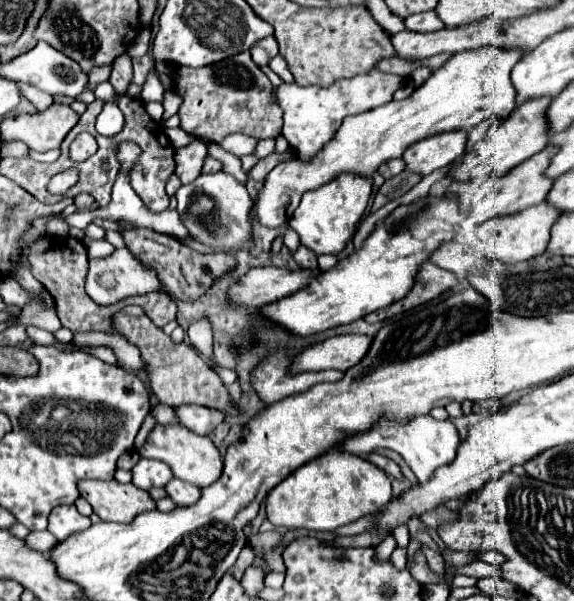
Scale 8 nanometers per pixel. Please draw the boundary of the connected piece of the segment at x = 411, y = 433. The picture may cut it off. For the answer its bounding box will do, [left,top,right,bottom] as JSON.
[339,414,459,480]

